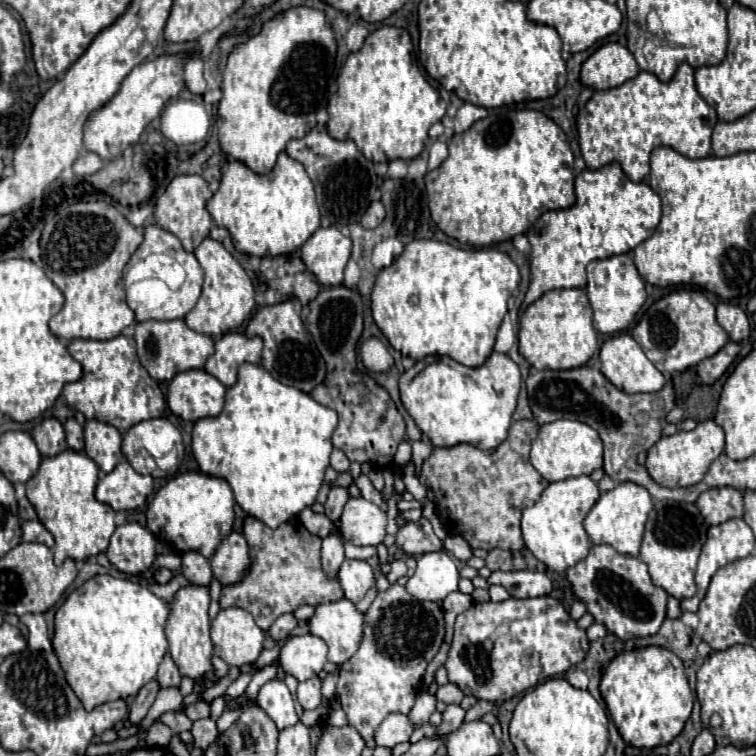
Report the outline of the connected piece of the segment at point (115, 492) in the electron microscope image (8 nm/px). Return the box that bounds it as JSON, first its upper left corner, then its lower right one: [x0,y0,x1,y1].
[95,461,153,511]

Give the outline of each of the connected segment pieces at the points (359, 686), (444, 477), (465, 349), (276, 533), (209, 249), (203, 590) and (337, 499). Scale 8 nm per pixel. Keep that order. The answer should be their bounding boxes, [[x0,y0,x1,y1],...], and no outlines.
[[337,583,445,747],[421,419,549,551],[371,239,521,367],[221,517,343,631],[185,237,255,337],[167,587,213,687],[325,487,349,521]]

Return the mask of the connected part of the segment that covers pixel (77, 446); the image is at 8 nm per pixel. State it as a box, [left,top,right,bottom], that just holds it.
[65,419,83,451]

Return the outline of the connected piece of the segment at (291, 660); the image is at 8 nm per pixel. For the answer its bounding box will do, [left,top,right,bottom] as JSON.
[279,633,327,683]

